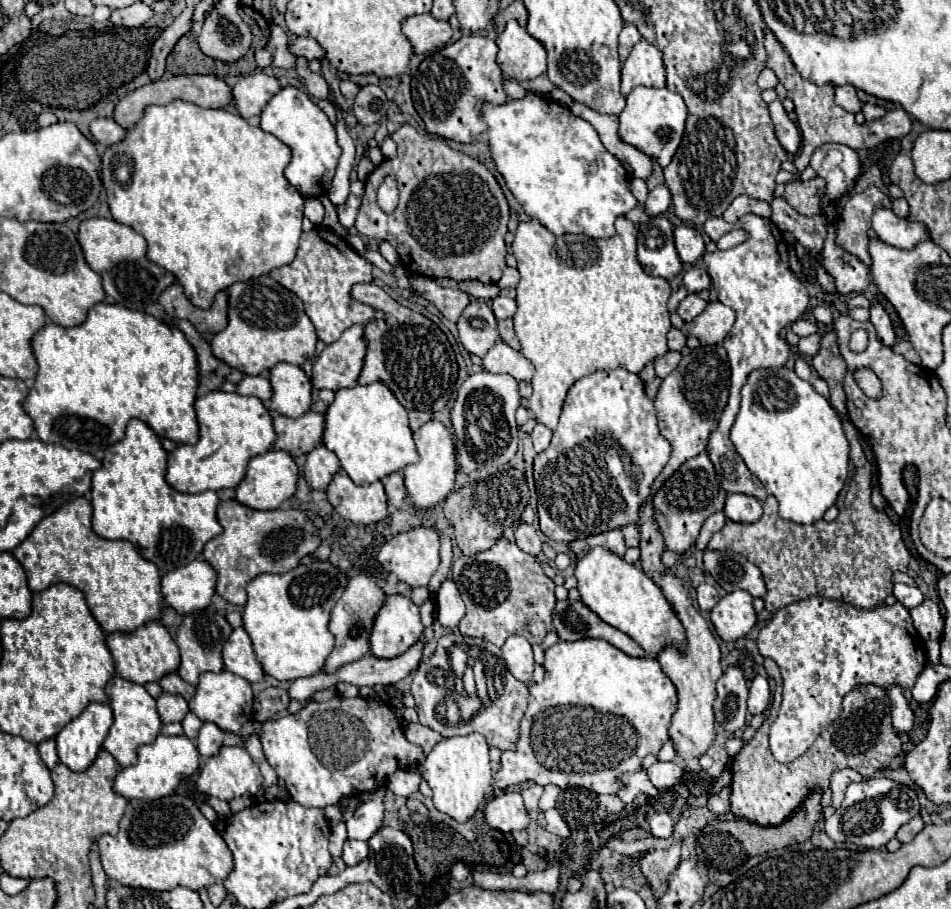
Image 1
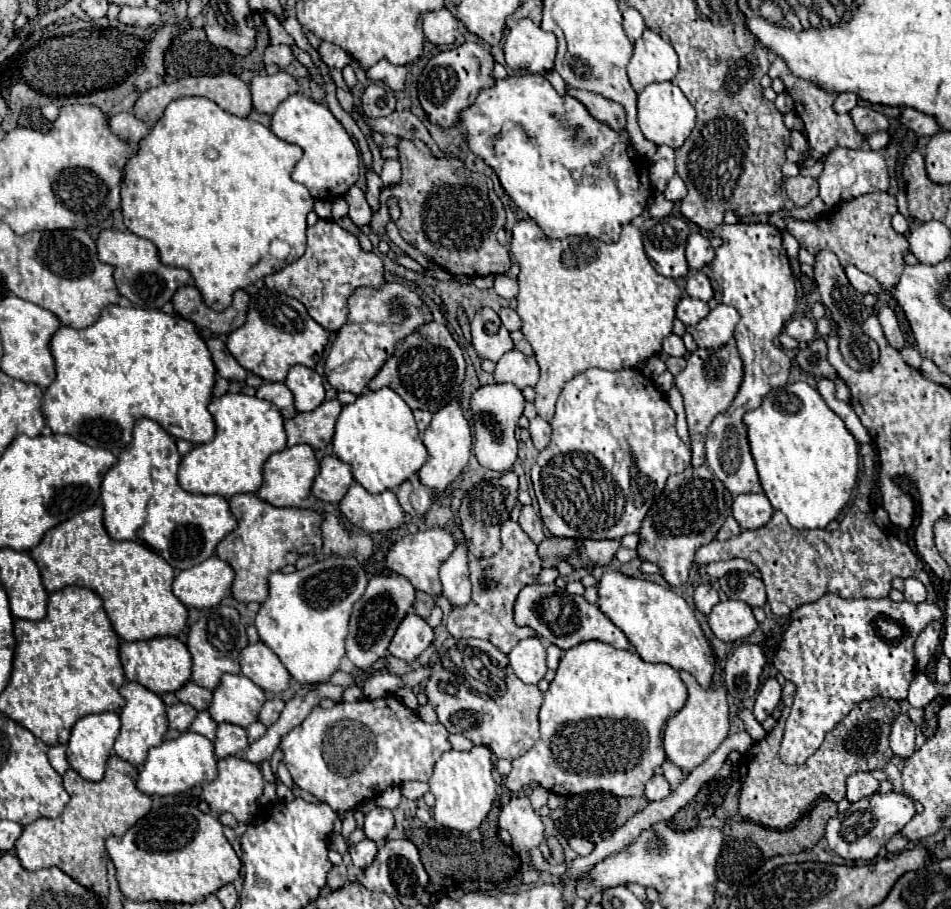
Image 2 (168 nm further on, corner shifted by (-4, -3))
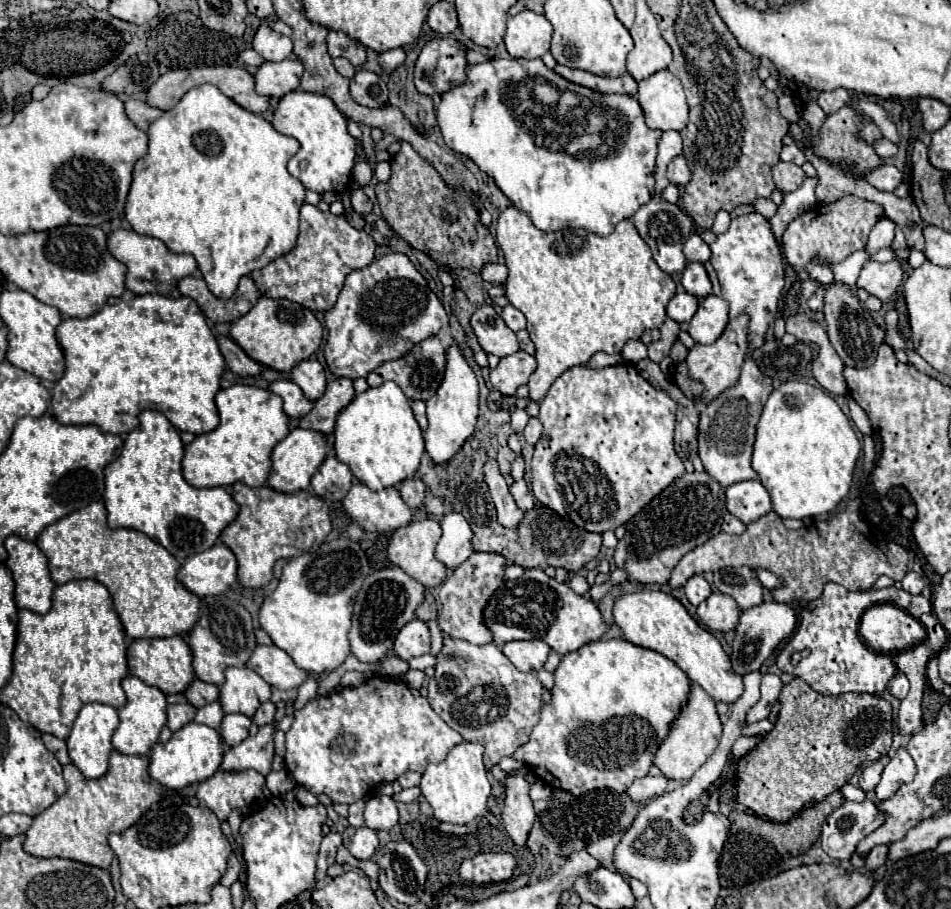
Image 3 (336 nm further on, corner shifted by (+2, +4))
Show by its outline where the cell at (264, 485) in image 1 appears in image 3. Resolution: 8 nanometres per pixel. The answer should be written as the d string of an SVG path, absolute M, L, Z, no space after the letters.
M295 427L273 449L273 467L271 467L271 475L269 475L269 485L275 491L281 491L281 493L295 493L295 491L301 491L301 489L309 489L311 477L319 469L323 459L327 457L327 451L329 451L329 445L327 445L327 435L325 433Z

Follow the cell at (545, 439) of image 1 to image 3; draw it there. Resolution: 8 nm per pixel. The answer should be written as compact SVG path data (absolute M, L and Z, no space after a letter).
M531 417L529 419L529 423L527 423L527 427L525 427L525 431L523 431L523 437L525 437L525 441L529 443L529 445L535 445L537 441L539 441L539 437L541 437L541 421L537 419L537 417Z

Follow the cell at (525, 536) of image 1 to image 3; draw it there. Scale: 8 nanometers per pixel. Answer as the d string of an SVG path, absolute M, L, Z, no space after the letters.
M525 479L513 481L513 485L511 485L511 495L515 497L515 501L517 501L519 509L523 509L523 511L533 509L533 493L529 491L529 487L527 487L527 481L525 481Z

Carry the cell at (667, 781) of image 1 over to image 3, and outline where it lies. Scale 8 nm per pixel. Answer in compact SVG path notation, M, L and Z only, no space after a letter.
M647 775L647 777L635 779L635 781L627 787L625 795L627 795L631 801L635 801L635 803L643 803L645 799L663 795L665 789L667 789L667 779L665 779L663 775L659 775L659 777L649 777L649 775Z

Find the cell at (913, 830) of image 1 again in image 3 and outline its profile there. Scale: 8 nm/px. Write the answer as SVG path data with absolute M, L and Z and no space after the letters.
M877 845L877 847L871 849L871 853L867 855L865 867L867 867L869 871L875 871L877 867L881 867L881 865L885 863L885 859L887 859L887 845Z

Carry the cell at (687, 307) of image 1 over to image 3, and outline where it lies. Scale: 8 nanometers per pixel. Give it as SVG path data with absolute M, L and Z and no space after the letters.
M677 293L667 305L667 317L677 323L689 323L697 311L697 299L689 293Z

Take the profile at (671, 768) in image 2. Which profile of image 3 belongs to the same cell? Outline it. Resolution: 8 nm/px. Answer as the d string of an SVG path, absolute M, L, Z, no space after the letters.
M609 835L609 837L603 837L599 839L597 843L591 843L587 847L587 851L597 859L601 861L603 865L607 865L611 871L617 871L615 865L613 865L613 851L615 851L615 845L619 843L619 835Z

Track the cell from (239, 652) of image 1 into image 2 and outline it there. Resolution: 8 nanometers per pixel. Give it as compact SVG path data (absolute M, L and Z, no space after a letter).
M263 642L247 644L239 652L241 674L253 680L265 692L283 692L289 686L289 672L281 660Z

